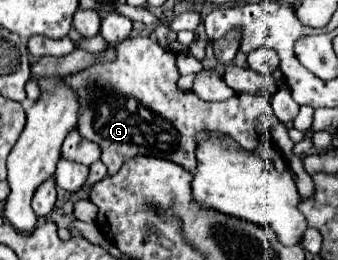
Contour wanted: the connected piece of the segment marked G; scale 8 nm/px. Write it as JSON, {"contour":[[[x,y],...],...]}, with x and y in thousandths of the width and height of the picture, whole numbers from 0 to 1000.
{"contour":[[[376,146],[346,169],[346,231],[340,238],[293,238],[275,262],[257,262],[234,285],[204,285],[192,308],[204,331],[216,331],[246,400],[240,431],[240,477],[234,515],[251,538],[281,546],[299,569],[299,615],[322,646],[322,669],[340,677],[364,623],[399,608],[399,600],[459,600],[482,615],[506,615],[530,638],[541,638],[559,662],[577,662],[583,615],[577,596],[577,519],[589,508],[678,508],[701,531],[701,546],[731,569],[754,577],[772,523],[784,508],[802,508],[820,485],[820,446],[808,438],[802,392],[772,362],[695,362],[660,392],[607,392],[571,354],[536,354],[524,338],[524,262],[518,262],[518,215],[512,200],[476,185],[464,162],[441,146]]]}

